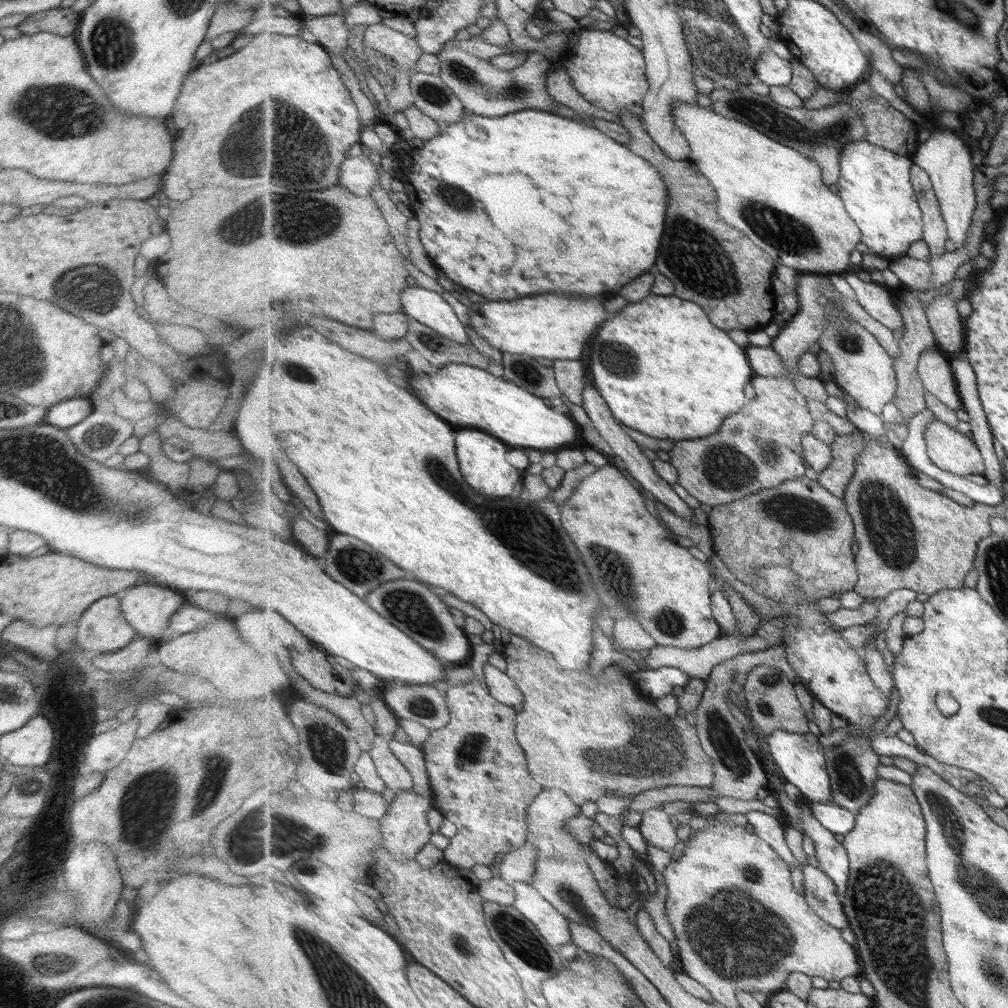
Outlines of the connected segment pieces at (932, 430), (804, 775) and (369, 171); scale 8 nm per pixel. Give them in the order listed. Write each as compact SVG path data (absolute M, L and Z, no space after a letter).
M934 418L925 431L928 455L939 468L957 476L986 474L984 456L970 434L963 435Z
M779 729L767 736L768 752L773 757L775 764L781 769L783 777L795 794L811 803L833 802L831 791L831 778L827 773L826 749L821 746L819 736L811 732L792 733Z
M362 155L349 157L341 167L340 185L357 196L367 197L379 185L379 174L379 168L371 158Z

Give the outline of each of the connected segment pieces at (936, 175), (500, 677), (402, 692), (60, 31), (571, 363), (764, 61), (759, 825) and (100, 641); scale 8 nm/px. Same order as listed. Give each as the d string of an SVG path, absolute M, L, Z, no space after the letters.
M942 127L934 130L925 144L919 144L918 150L911 159L930 175L948 226L949 240L955 241L959 248L964 247L969 236L969 226L973 226L973 212L977 208L976 190L973 186L973 172L976 167L973 166L972 149L955 130Z
M488 664L485 666L485 676L487 676L488 687L491 688L491 694L500 700L499 702L503 702L511 708L525 703L526 696L507 672L501 672L493 664Z
M401 684L403 688L391 688L385 692L384 700L393 715L405 718L437 730L450 723L447 692L442 693L435 685Z
M71 7L42 10L27 15L21 24L21 34L37 34L37 32L50 32L57 36L69 36L78 27L80 13L75 13Z
M555 360L553 368L558 387L568 400L581 407L584 406L586 373L580 360Z
M776 49L763 51L756 60L755 68L760 82L769 87L789 85L793 78L791 61L783 58Z
M757 810L746 812L744 815L747 817L748 823L754 828L753 832L757 833L759 838L765 840L790 866L799 865L804 867L789 848L786 839L786 828L781 825L777 818Z
M114 595L103 596L92 602L76 621L75 643L80 650L95 651L97 653L117 651L139 636L125 622L119 610L119 599L115 598Z

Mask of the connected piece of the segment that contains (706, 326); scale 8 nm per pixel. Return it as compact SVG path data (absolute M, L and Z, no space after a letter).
M651 294L639 304L623 308L617 316L611 315L592 344L589 371L593 386L607 400L617 420L643 434L674 442L702 439L719 432L725 418L741 412L749 403L746 386L752 382L755 372L748 354L727 332L711 324L707 312L695 302Z

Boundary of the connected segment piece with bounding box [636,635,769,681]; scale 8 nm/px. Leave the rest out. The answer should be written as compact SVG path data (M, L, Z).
M725 635L718 640L713 640L711 644L707 646L701 646L701 648L675 648L675 646L657 646L650 651L649 658L644 658L637 664L637 671L647 670L652 668L658 670L662 667L676 667L686 674L690 678L701 678L706 681L711 672L715 670L715 666L727 662L740 656L741 654L748 654L749 652L763 652L763 650L769 650L769 644L763 638L758 636L751 636L751 638L741 638L741 636Z

